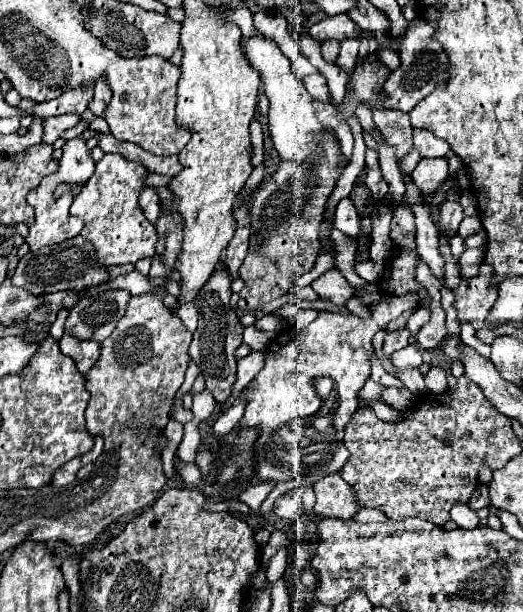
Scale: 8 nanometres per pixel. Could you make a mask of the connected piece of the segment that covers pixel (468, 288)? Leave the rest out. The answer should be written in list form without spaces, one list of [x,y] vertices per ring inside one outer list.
[[[482,263],[478,277],[470,281],[462,281],[454,289],[454,295],[456,295],[454,305],[458,309],[458,321],[470,321],[476,329],[484,325],[486,313],[496,301],[496,289],[486,291],[486,285],[490,285],[490,273],[492,269]]]

